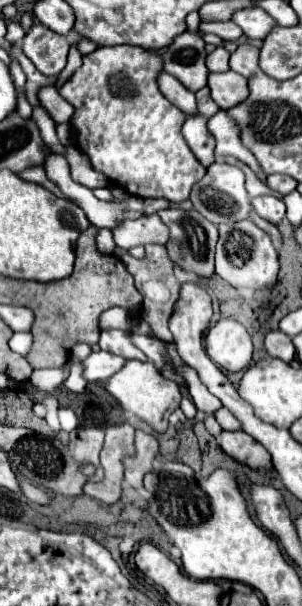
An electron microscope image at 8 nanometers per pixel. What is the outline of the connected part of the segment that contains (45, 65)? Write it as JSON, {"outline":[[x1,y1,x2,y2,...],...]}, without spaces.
{"outline":[[32,25,22,41,24,55,36,65,38,71,46,77,56,77,64,65,68,55,68,41,66,37,50,31,44,25]]}

